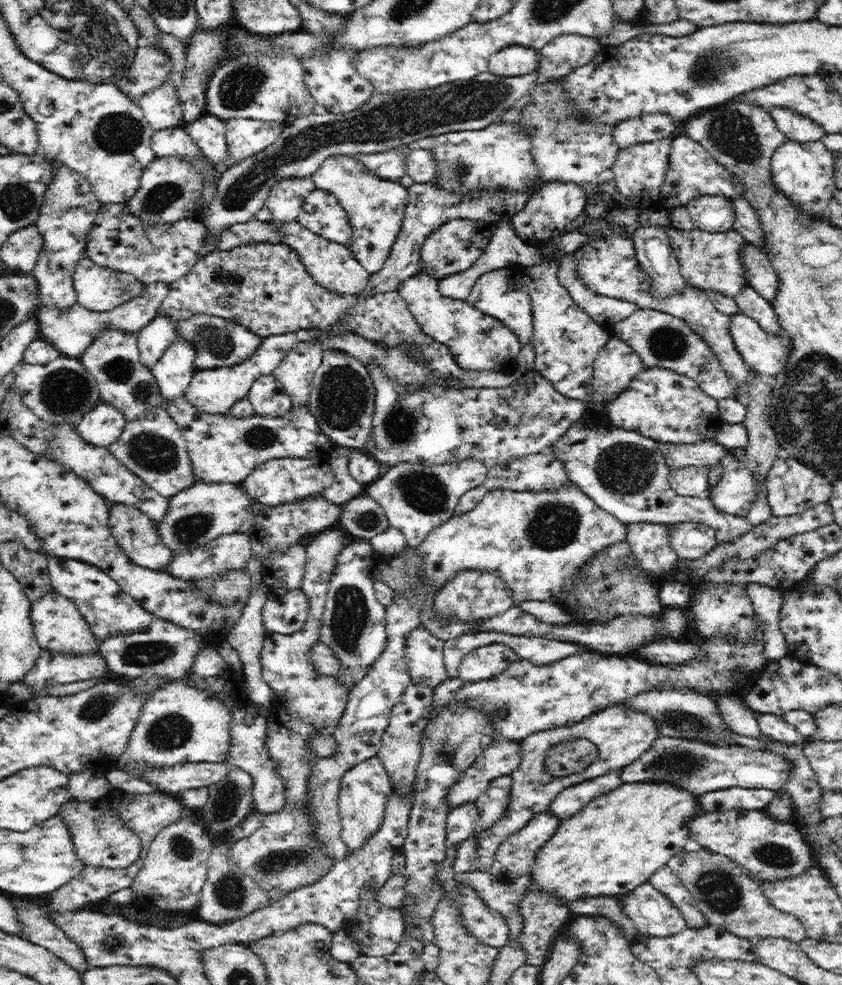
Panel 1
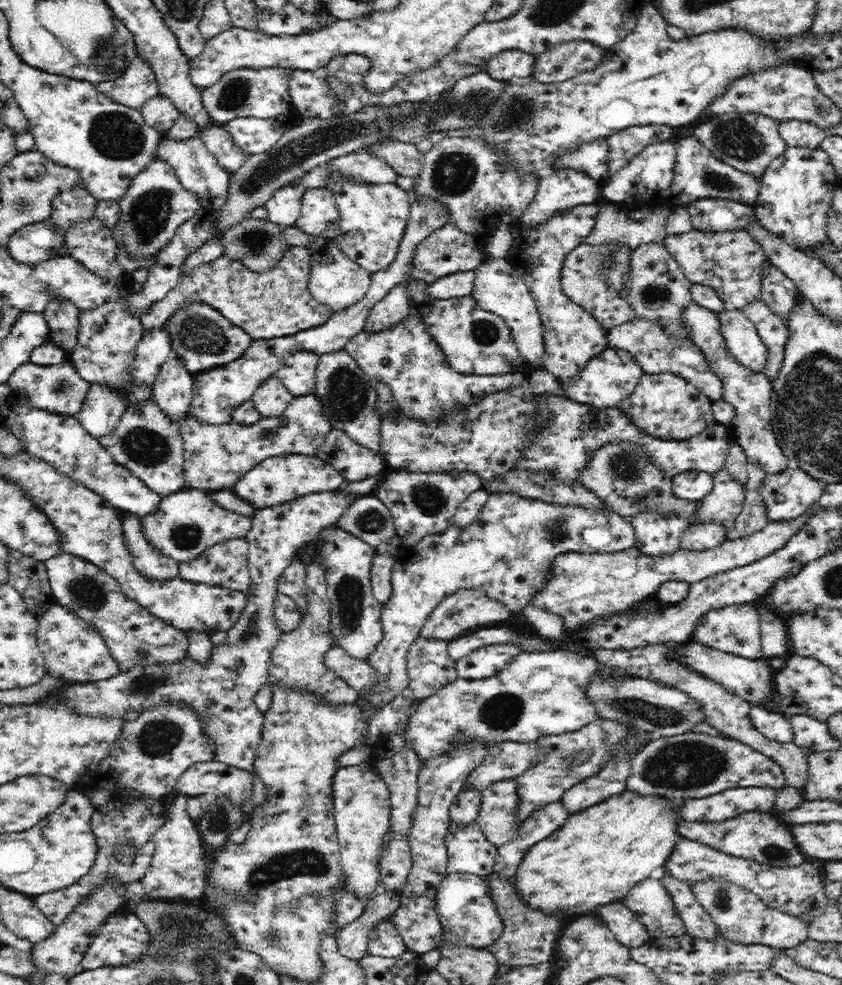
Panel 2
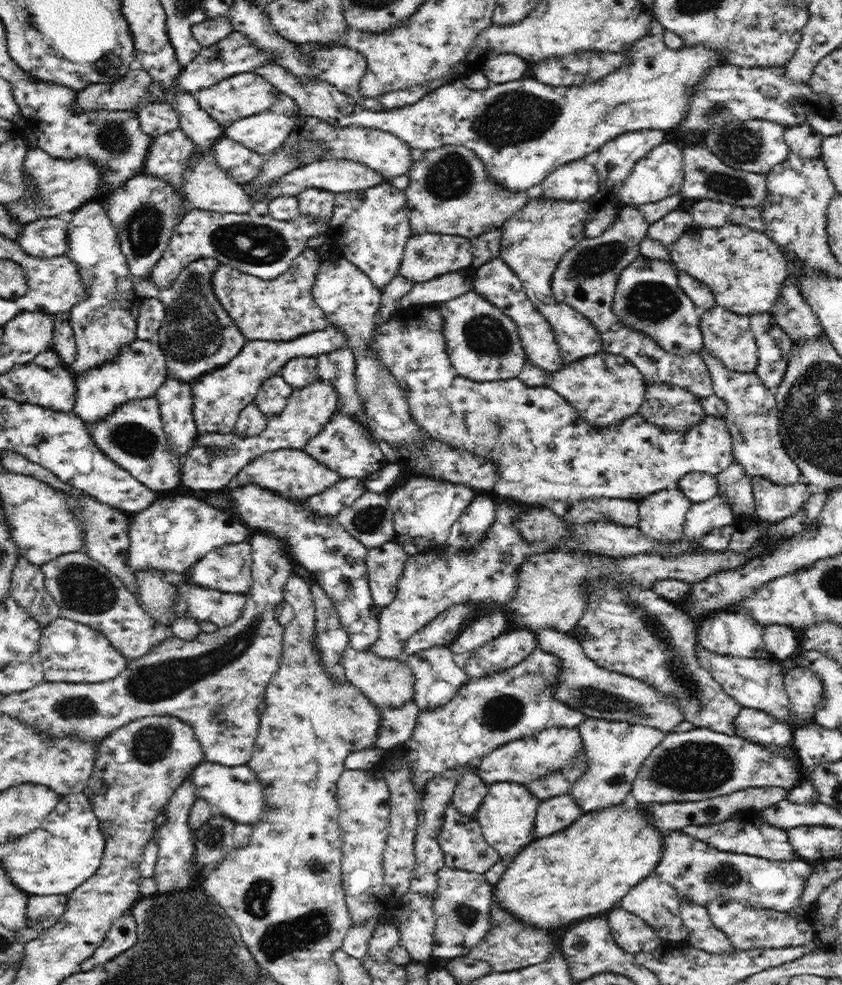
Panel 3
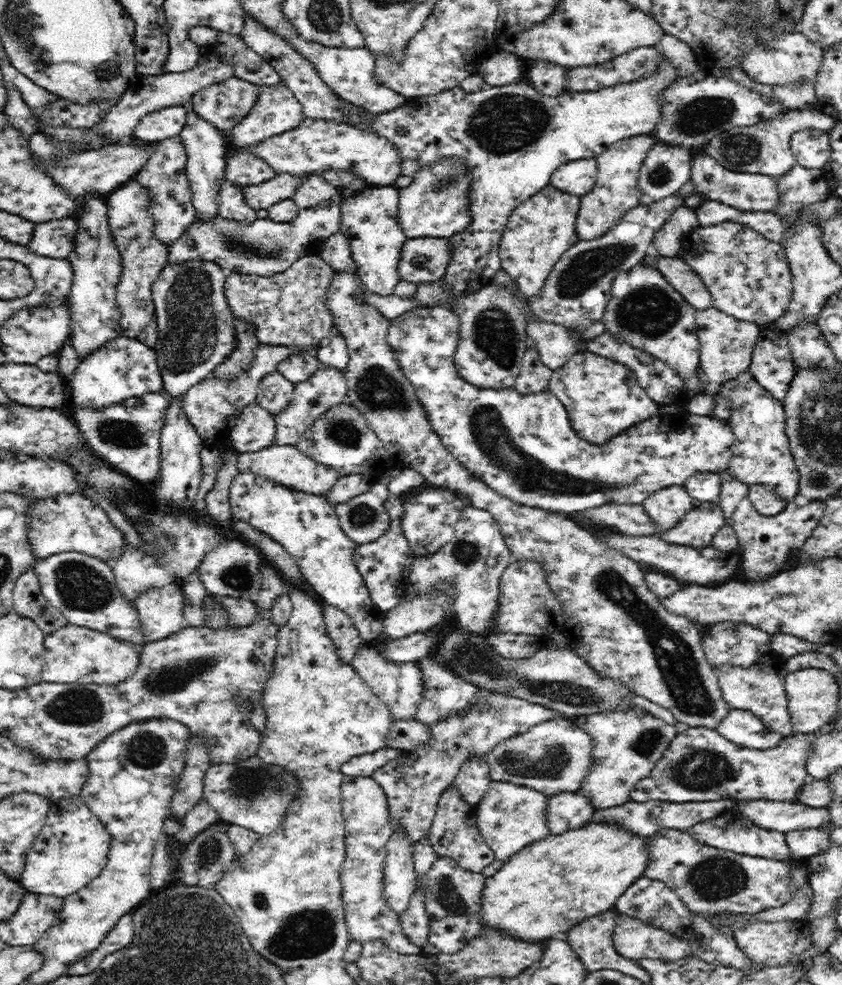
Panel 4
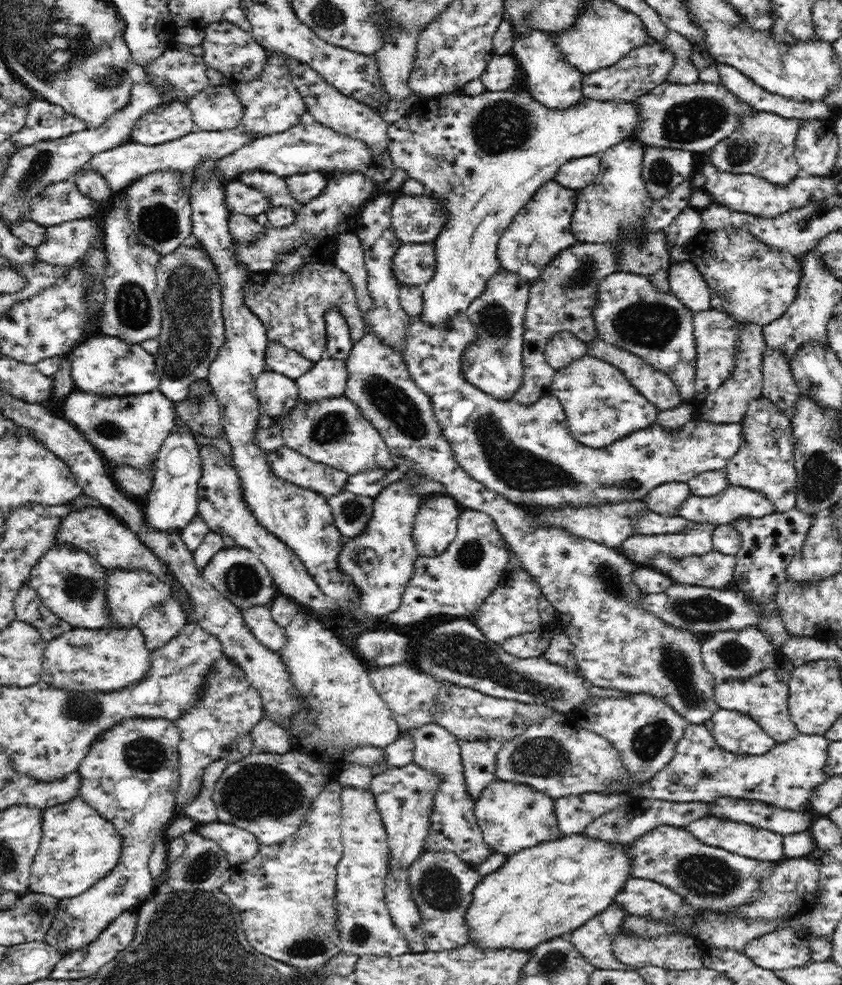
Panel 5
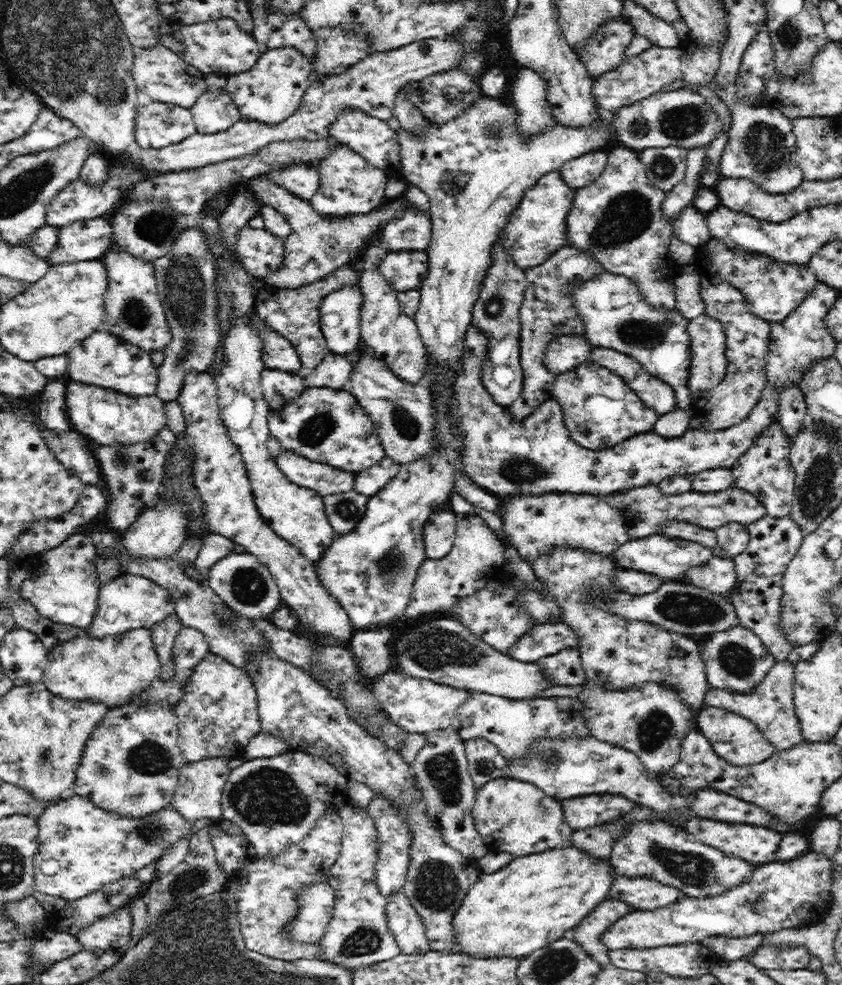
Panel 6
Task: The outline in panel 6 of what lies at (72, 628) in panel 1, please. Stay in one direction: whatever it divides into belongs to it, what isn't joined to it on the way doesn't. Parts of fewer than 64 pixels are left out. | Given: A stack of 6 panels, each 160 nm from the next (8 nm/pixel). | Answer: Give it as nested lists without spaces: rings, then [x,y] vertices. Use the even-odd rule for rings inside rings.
[[[133,629],[102,638],[94,638],[84,631],[47,650],[42,681],[52,694],[66,700],[122,704],[140,694],[160,672],[160,661],[148,629]]]

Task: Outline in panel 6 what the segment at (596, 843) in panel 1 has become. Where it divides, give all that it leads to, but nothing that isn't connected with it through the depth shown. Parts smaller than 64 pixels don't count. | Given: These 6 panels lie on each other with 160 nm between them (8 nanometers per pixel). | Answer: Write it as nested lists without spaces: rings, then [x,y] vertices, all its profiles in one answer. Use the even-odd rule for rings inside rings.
[[[576,846],[550,848],[540,854],[514,857],[502,870],[493,874],[480,874],[478,882],[471,886],[462,908],[454,917],[458,949],[473,954],[476,958],[525,958],[530,952],[562,938],[564,932],[576,928],[600,902],[608,898],[617,878],[610,862],[596,860],[594,854]]]

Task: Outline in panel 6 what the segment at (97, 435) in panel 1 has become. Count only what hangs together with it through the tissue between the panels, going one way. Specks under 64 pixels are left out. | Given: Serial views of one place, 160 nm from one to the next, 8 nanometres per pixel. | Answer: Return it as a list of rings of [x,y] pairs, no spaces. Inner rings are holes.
[[[97,329],[74,346],[67,359],[68,377],[73,382],[82,383],[86,386],[100,386],[102,389],[111,389],[121,394],[130,396],[156,395],[159,384],[159,373],[153,364],[149,352],[130,343],[122,342],[110,331]]]

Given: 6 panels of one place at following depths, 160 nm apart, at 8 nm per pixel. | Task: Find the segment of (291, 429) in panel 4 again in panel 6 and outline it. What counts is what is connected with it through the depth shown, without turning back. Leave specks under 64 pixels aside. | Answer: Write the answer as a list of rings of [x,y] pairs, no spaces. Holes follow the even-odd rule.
[[[328,350],[325,358],[312,371],[304,371],[303,386],[308,389],[344,390],[349,382],[352,364],[346,356]]]

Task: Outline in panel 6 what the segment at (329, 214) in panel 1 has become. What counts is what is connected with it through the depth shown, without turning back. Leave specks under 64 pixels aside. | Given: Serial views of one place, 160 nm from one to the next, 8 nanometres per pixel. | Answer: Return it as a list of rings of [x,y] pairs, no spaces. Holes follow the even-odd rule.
[[[296,165],[284,170],[274,169],[268,174],[278,184],[285,186],[292,194],[308,201],[316,194],[320,184],[320,169],[318,166]]]

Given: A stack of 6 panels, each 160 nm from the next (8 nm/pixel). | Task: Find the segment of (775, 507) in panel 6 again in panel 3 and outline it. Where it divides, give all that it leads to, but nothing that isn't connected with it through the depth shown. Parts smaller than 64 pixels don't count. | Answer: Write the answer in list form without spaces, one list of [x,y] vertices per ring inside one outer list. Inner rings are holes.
[[[704,344],[698,352],[704,360],[705,366],[709,371],[709,376],[712,378],[715,396],[722,399],[727,404],[728,414],[726,414],[724,420],[731,436],[734,458],[740,464],[744,465],[748,474],[751,474],[754,477],[766,476],[772,478],[774,482],[782,484],[796,483],[798,476],[801,474],[801,470],[788,456],[788,453],[782,444],[780,434],[778,433],[777,402],[774,390],[768,389],[755,371],[746,373],[726,367],[718,357],[714,357],[714,354],[710,353],[710,350],[706,348],[706,344]]]

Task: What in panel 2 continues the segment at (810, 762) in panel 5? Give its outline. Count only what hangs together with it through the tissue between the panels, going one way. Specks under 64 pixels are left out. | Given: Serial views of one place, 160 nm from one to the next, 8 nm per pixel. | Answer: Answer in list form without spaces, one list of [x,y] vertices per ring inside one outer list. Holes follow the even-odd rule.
[[[706,733],[650,738],[629,763],[628,789],[642,794],[668,796],[676,806],[682,806],[689,799],[704,798],[729,788],[759,786],[777,790],[785,784],[782,767],[774,759],[738,739],[713,737]]]

